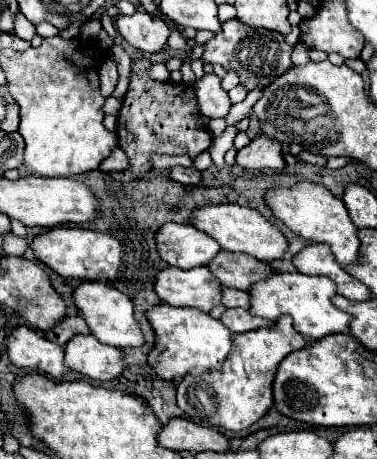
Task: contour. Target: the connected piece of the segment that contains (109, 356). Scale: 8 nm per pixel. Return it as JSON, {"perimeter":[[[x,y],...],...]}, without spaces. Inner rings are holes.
{"perimeter":[[[81,335],[65,345],[65,365],[91,379],[111,381],[123,371],[123,355],[117,347],[103,345],[93,335]]]}

